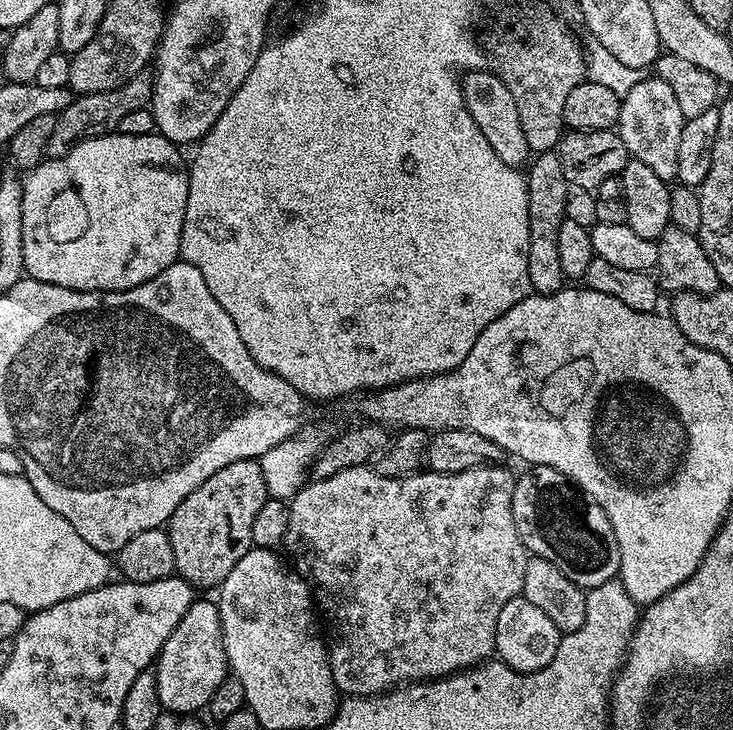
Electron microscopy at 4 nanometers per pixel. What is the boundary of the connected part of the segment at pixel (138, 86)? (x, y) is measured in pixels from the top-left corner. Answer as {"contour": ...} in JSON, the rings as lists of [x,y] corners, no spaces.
{"contour":[[[145,70],[134,78],[130,78],[130,82],[126,82],[114,90],[106,90],[98,94],[86,94],[85,96],[77,95],[70,106],[55,115],[54,134],[50,136],[47,155],[52,158],[64,156],[72,149],[72,145],[78,142],[89,140],[95,136],[113,135],[116,132],[118,122],[122,122],[122,118],[126,114],[131,114],[133,110],[142,110],[151,105],[153,83],[153,73]]]}

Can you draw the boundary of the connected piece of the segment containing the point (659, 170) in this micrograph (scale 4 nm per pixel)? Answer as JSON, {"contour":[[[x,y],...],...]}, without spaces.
{"contour":[[[652,74],[622,97],[616,128],[631,159],[650,166],[658,178],[672,182],[678,174],[678,145],[682,139],[684,121],[674,89],[667,82],[662,82],[660,76]]]}

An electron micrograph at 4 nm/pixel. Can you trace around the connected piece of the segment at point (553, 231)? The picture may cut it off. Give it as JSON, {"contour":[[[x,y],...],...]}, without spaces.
{"contour":[[[559,151],[541,152],[527,165],[528,217],[530,218],[530,282],[532,292],[549,296],[566,287],[562,261],[558,255],[558,230],[569,215],[568,192],[570,185],[566,170],[562,170]]]}

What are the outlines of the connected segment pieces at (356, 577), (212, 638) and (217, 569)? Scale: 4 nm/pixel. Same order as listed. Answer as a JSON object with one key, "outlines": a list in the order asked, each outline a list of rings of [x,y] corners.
{"outlines":[[[[487,464],[478,466],[474,470],[462,470],[462,474],[442,474],[431,470],[421,470],[411,476],[383,476],[376,472],[372,466],[354,466],[350,470],[341,470],[339,474],[334,474],[331,478],[322,478],[321,480],[312,480],[305,483],[300,492],[288,504],[290,510],[290,526],[286,530],[286,538],[283,547],[288,548],[292,555],[291,563],[296,572],[305,580],[312,591],[312,599],[315,601],[315,607],[322,613],[323,619],[328,619],[328,630],[326,626],[326,643],[328,649],[328,658],[330,670],[333,674],[333,681],[336,683],[336,689],[345,697],[349,696],[380,696],[383,692],[391,692],[394,688],[399,688],[413,682],[423,682],[426,680],[439,680],[442,676],[453,676],[455,672],[462,672],[466,668],[475,668],[477,664],[483,664],[495,653],[495,626],[497,625],[498,614],[501,613],[502,606],[515,596],[521,595],[524,591],[524,575],[526,574],[526,562],[530,555],[527,548],[524,547],[522,538],[518,538],[518,530],[514,526],[514,514],[512,513],[512,499],[514,498],[514,486],[516,485],[516,476],[508,473],[504,466],[500,464]]],[[[200,598],[193,599],[190,610],[186,610],[182,622],[178,622],[178,626],[174,626],[174,634],[170,634],[170,638],[166,638],[160,655],[154,661],[154,671],[158,682],[160,706],[165,713],[196,714],[199,708],[200,711],[207,709],[214,690],[218,690],[218,686],[222,686],[224,679],[230,675],[227,654],[224,649],[222,622],[217,605],[211,599],[210,601],[200,600]]],[[[243,460],[242,462],[230,462],[230,466],[222,466],[218,474],[213,474],[186,498],[178,506],[178,510],[172,512],[168,520],[166,531],[170,538],[170,546],[174,546],[174,562],[176,563],[175,575],[181,576],[192,585],[193,589],[215,589],[221,585],[230,570],[234,569],[252,547],[252,535],[250,529],[254,527],[254,518],[258,510],[270,499],[266,490],[266,478],[262,478],[259,460]]]]}

